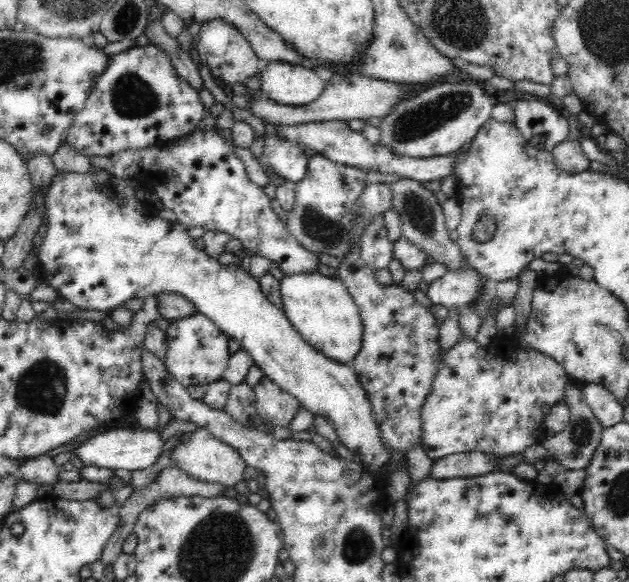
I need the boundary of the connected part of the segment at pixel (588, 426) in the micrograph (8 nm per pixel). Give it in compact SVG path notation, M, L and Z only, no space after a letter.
M569 378L566 385L568 386L564 389L563 401L568 406L569 423L559 434L542 439L540 445L548 450L548 457L554 459L562 470L584 470L590 464L605 428L586 404L586 398L582 393L584 384Z

